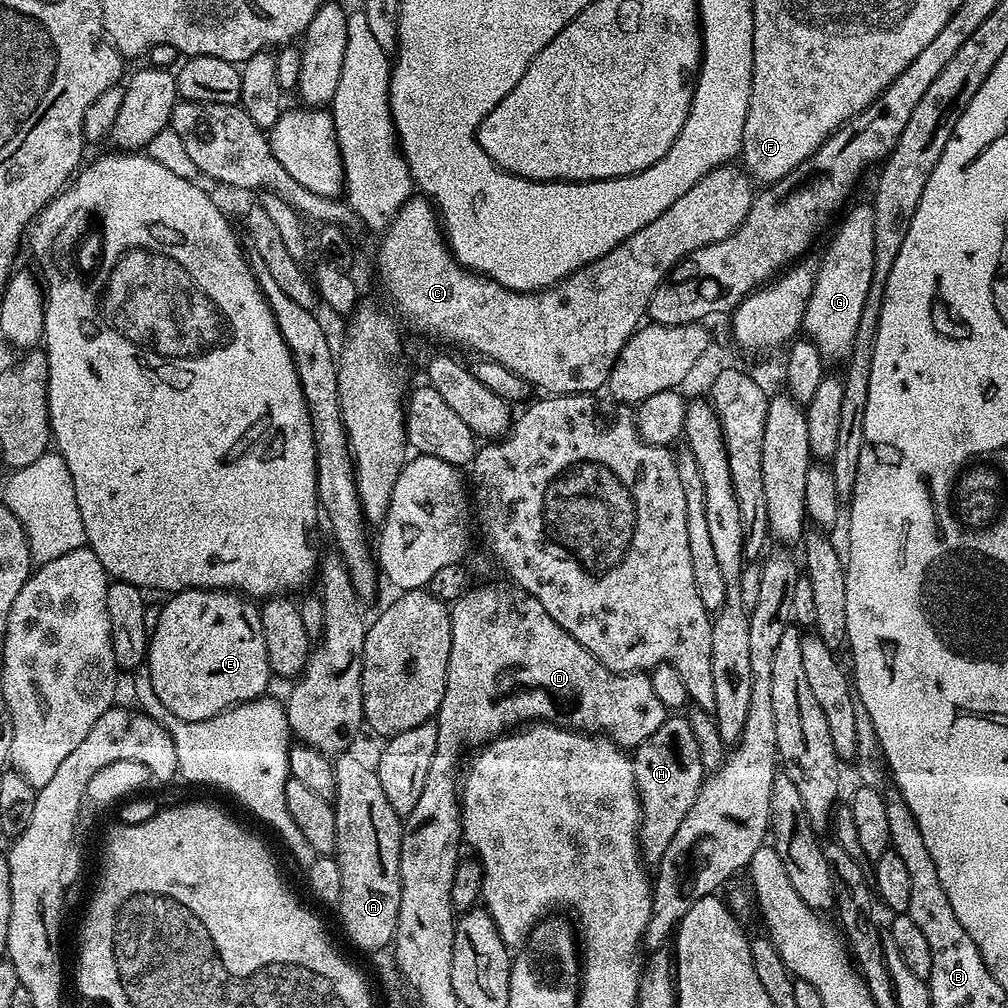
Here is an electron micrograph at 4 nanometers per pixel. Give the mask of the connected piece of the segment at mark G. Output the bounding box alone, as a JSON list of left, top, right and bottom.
[802,202,874,361]

